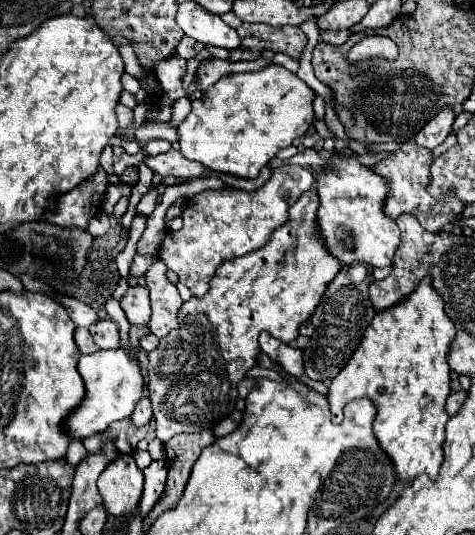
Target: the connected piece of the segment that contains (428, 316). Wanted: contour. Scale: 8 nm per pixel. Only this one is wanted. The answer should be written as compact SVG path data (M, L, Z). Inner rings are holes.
M422 279L414 291L404 299L404 303L396 303L384 311L378 311L364 331L364 337L350 357L348 365L332 379L328 387L328 401L332 409L332 421L342 421L342 409L352 399L370 397L378 409L374 421L374 433L388 451L388 455L396 461L398 479L410 481L420 473L426 473L430 479L438 475L438 469L444 461L442 445L444 445L444 425L450 419L446 413L446 399L450 395L450 367L446 355L450 351L450 343L454 339L454 323L444 313L444 299L436 293L432 279Z

